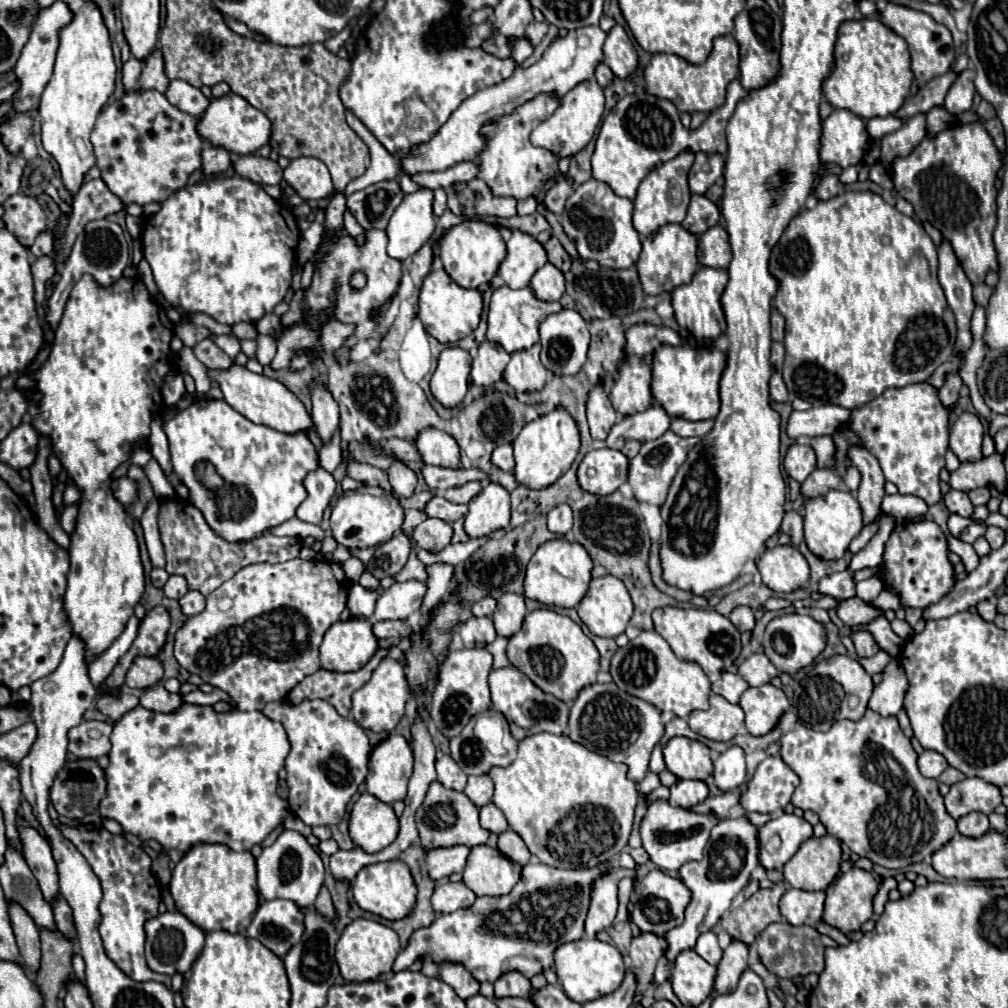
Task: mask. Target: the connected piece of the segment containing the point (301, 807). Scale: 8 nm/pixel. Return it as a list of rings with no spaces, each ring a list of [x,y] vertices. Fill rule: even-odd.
[[[282,698],[268,702],[262,712],[270,720],[282,722],[292,746],[284,766],[288,774],[286,784],[290,790],[290,810],[308,826],[340,824],[346,804],[368,774],[372,746],[364,728],[360,728],[356,720],[340,716],[326,700],[302,700],[300,704],[292,704]]]

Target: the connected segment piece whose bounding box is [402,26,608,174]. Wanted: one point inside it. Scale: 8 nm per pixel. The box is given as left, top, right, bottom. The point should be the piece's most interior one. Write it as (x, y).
(568, 61)

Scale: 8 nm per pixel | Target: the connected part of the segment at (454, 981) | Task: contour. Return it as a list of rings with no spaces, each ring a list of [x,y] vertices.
[[[440,962],[440,980],[450,984],[460,998],[470,998],[478,994],[480,982],[462,966],[462,964],[452,964],[452,962]]]

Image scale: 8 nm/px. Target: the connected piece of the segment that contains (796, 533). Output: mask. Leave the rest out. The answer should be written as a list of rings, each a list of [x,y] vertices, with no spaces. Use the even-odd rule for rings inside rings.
[[[794,510],[786,512],[780,530],[786,532],[786,534],[792,538],[792,544],[794,544],[794,546],[798,546],[798,544],[802,542],[802,538],[804,538],[804,536],[802,536],[802,516],[800,516],[798,512],[794,512]]]

